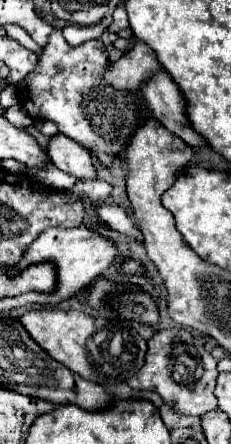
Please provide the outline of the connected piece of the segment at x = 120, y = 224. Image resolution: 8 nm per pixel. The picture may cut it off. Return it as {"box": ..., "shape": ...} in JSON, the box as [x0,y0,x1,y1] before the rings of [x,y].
{"box":[95,203,141,239],"shape":[[[107,203],[107,205],[99,205],[95,211],[97,211],[99,217],[101,217],[107,225],[111,225],[113,229],[117,229],[117,231],[129,235],[129,237],[141,239],[141,231],[133,225],[133,221],[127,217],[127,213],[125,213],[123,207],[119,207],[119,205],[115,205],[115,203]]]}

